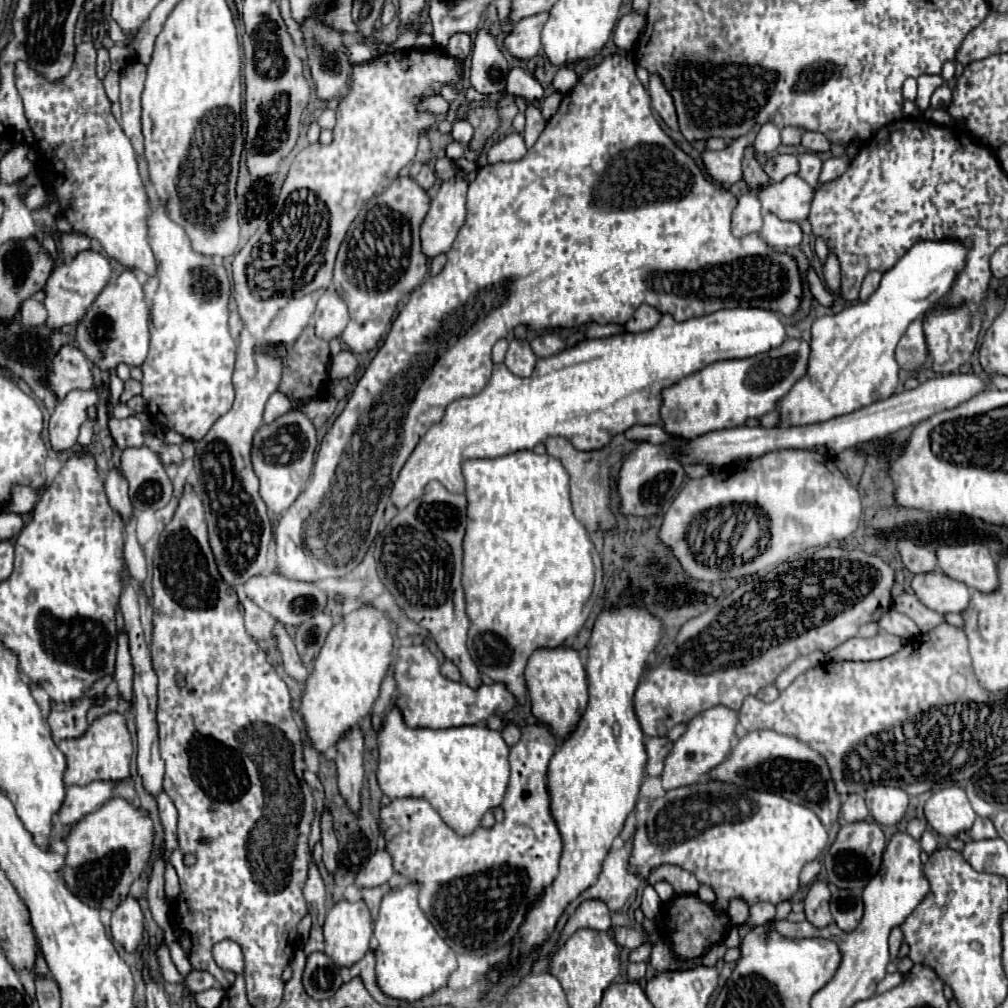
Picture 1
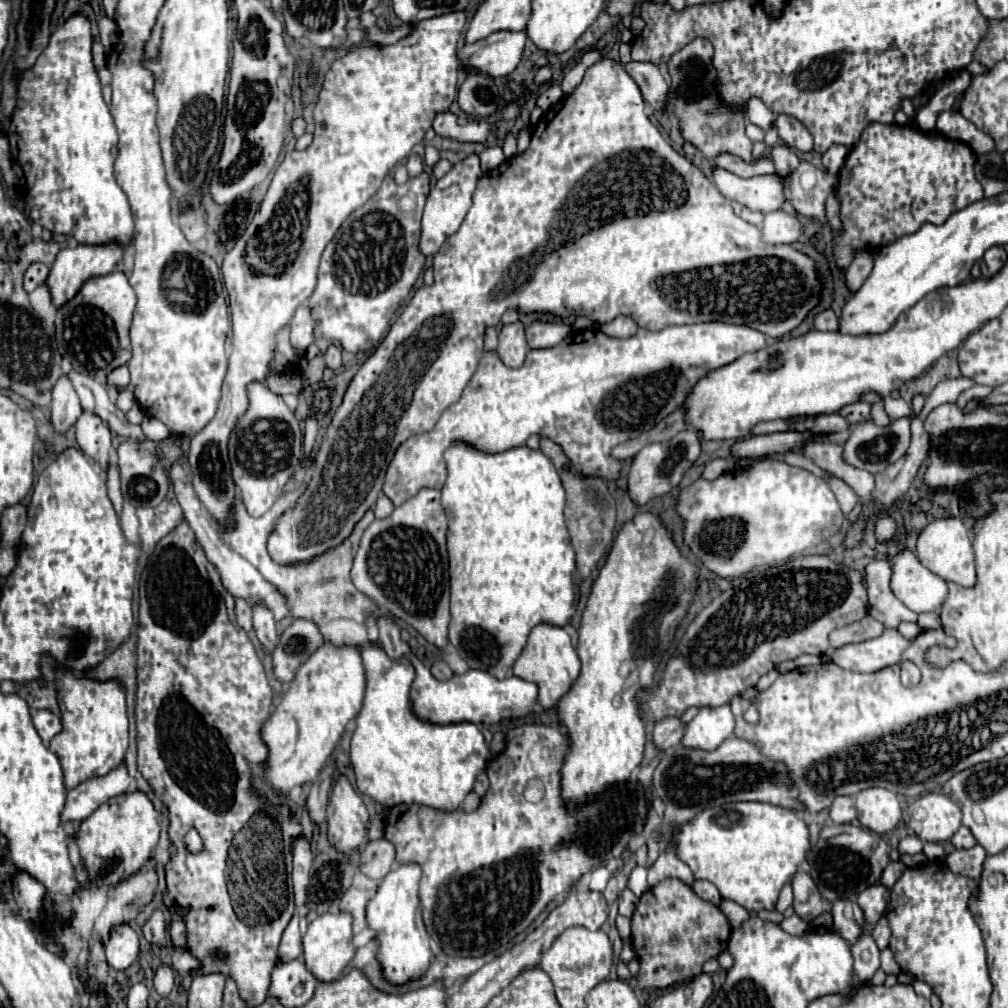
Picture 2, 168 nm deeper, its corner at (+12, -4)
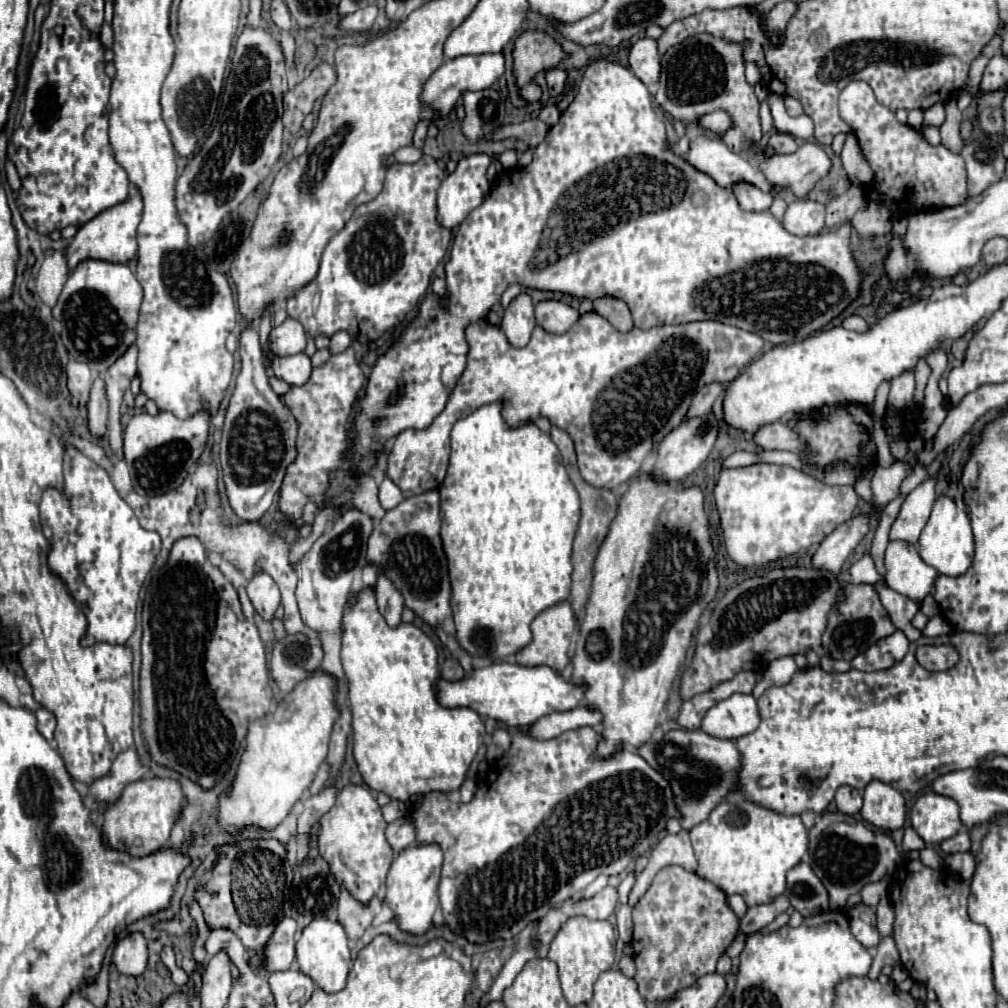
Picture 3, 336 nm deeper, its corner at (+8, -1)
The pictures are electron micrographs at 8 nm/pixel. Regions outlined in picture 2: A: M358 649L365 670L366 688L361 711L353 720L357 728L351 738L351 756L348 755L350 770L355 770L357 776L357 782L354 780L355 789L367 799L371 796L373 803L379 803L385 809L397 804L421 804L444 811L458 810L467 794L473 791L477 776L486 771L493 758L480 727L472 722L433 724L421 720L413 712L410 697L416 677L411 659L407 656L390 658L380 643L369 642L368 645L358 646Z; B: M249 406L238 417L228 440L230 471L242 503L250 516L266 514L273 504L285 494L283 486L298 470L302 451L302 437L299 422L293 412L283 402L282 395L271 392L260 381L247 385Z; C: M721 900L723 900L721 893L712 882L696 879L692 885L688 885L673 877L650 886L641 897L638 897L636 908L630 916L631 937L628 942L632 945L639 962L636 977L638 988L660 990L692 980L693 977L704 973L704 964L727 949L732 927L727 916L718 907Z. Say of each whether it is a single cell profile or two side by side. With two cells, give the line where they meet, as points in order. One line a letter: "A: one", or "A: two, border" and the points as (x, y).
A: one
B: one
C: two, border (691, 885), (690, 887), (702, 899), (710, 901), (717, 906)

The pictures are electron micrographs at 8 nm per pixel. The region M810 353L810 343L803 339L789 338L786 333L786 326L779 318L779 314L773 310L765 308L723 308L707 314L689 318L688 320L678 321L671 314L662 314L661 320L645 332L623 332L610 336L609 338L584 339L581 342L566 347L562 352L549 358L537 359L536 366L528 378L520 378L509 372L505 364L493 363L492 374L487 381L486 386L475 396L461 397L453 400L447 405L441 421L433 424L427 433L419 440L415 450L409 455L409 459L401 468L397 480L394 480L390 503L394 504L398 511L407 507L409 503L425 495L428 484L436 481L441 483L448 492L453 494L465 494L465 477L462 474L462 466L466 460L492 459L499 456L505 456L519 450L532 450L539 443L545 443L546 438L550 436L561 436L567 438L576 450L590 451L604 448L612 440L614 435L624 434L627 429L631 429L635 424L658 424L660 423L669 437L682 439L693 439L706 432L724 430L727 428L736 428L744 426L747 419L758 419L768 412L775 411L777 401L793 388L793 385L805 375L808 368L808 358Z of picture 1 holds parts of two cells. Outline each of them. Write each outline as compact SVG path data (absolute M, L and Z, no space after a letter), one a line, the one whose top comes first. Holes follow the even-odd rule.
M735 307L684 321L675 320L671 314L666 313L662 314L654 328L645 332L623 332L609 338L584 339L549 358L537 359L528 378L513 375L503 363L493 363L492 374L481 392L450 402L441 421L433 424L419 440L397 480L394 480L390 503L401 511L413 500L425 495L428 484L434 481L441 483L448 492L465 494L462 466L466 460L492 459L519 450L532 450L537 444L545 443L550 436L567 438L576 450L604 448L614 435L624 434L635 424L660 423L661 391L665 388L713 362L752 358L781 347L787 340L786 326L777 312L765 308Z
M788 337L781 347L752 358L713 362L661 391L660 424L669 437L682 439L744 426L747 419L775 411L777 401L805 375L809 353L810 343Z

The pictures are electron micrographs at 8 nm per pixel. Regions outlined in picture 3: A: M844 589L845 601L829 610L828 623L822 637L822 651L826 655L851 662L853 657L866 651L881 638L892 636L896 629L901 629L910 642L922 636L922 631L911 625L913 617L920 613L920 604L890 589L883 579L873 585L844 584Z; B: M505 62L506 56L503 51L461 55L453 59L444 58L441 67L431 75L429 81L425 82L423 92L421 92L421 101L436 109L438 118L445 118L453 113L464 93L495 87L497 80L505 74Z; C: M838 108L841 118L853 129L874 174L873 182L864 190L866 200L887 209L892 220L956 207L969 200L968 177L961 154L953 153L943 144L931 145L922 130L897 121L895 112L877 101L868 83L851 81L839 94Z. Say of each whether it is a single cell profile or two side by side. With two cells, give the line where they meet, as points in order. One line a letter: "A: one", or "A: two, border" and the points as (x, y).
A: two, border (873, 585), (882, 607), (896, 628)
B: one
C: one

